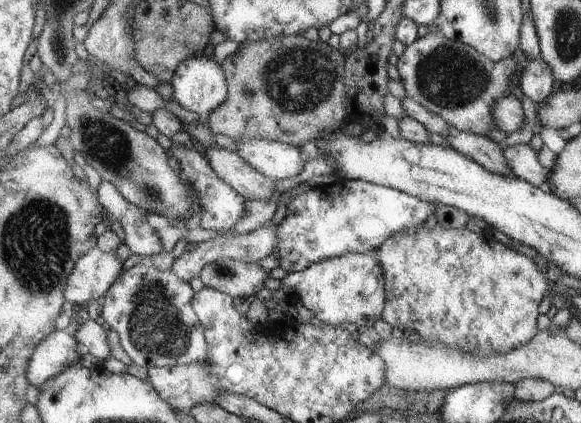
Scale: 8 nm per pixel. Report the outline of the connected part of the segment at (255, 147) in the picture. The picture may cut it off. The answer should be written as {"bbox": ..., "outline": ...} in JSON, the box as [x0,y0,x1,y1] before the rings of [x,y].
{"bbox":[235,138,307,181],"outline":[[[243,138],[237,140],[235,145],[235,152],[253,170],[258,170],[274,181],[297,176],[303,170],[303,161],[307,160],[302,149],[279,141]]]}

